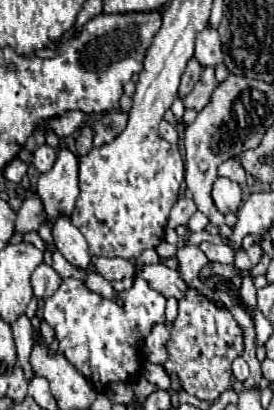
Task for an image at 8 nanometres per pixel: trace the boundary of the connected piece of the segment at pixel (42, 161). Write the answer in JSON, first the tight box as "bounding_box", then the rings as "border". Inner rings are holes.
{"bounding_box":[32,145,56,173],"border":[[[42,145],[38,147],[34,153],[32,153],[32,165],[36,167],[36,171],[44,173],[44,171],[50,171],[52,165],[56,161],[56,151],[48,145]]]}

